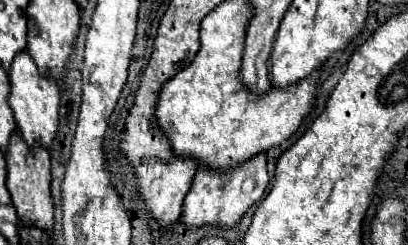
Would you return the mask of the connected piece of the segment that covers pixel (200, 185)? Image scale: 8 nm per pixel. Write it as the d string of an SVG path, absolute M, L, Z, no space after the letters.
M265 153L255 155L255 159L249 159L247 163L243 163L243 167L235 167L235 171L227 171L227 175L211 175L211 171L207 171L207 167L199 167L195 173L193 185L185 197L181 219L191 229L207 225L207 223L231 227L245 215L245 211L255 201L259 201L263 197L267 183L269 183L269 175L267 175Z

